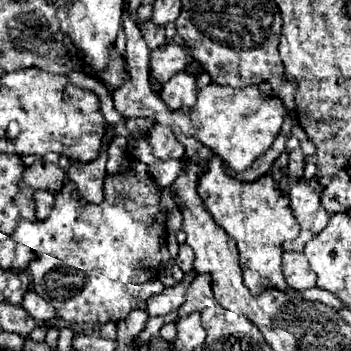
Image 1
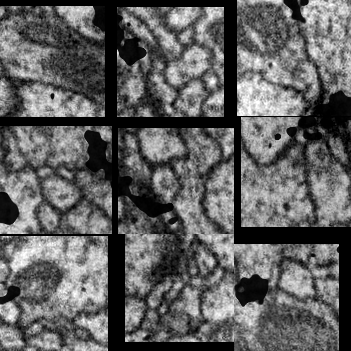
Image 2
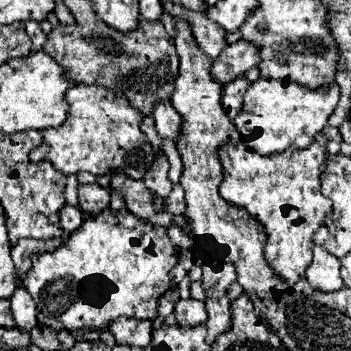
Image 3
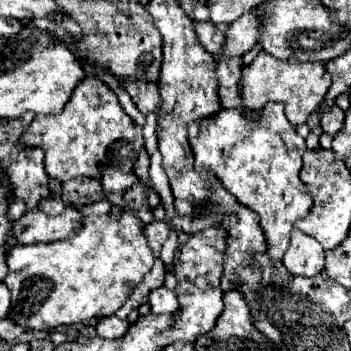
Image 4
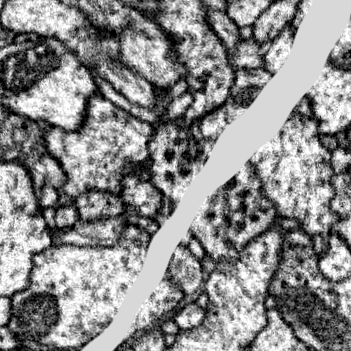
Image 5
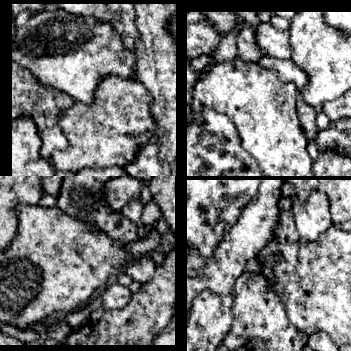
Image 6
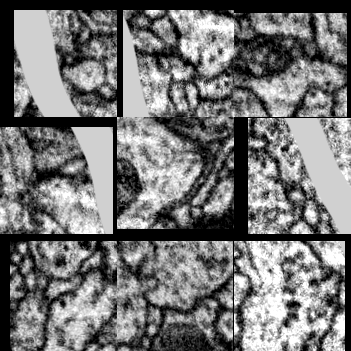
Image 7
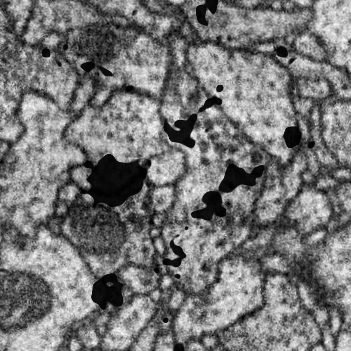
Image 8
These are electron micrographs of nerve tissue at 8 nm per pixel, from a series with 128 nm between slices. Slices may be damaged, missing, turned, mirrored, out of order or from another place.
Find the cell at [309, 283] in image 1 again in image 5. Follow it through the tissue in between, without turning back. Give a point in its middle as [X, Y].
[336, 263]

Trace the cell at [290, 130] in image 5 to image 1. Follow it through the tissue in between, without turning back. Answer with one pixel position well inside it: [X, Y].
[256, 213]

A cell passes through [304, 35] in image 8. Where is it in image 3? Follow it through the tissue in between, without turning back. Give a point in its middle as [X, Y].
[209, 37]

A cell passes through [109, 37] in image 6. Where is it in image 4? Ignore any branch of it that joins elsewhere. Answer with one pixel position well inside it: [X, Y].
[33, 72]

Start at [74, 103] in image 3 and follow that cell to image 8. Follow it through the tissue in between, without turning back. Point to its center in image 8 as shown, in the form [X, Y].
[120, 138]

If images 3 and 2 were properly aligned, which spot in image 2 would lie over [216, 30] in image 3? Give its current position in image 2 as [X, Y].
[186, 28]

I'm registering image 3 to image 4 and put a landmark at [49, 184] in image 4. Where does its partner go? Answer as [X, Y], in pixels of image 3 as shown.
[68, 192]

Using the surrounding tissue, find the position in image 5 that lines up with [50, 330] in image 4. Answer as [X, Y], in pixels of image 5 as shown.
[68, 343]

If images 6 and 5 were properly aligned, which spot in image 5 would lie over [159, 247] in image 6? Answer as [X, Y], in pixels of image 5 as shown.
[195, 294]

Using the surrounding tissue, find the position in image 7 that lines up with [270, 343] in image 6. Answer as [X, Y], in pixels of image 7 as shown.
[255, 224]

